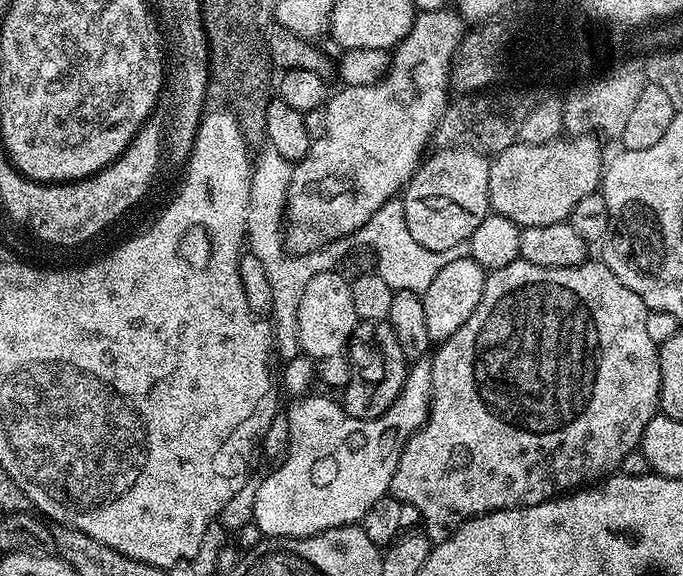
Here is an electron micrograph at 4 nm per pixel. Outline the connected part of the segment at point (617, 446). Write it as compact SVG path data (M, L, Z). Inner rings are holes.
M589 258L584 263L578 266L570 266L569 268L534 266L530 262L519 259L510 262L510 266L502 266L496 272L488 272L484 282L484 289L482 290L482 298L478 302L478 306L474 306L474 314L470 314L470 318L466 318L466 322L462 322L459 330L449 340L443 341L435 349L435 352L437 351L436 356L434 352L434 355L431 357L432 409L428 411L428 420L425 422L423 428L413 432L412 437L404 443L404 449L398 458L398 466L394 470L390 494L402 502L410 502L410 506L414 506L414 510L418 510L422 521L423 535L427 536L433 542L447 540L464 521L471 520L473 516L484 516L487 512L501 512L507 508L538 506L542 502L559 497L561 494L571 493L581 486L588 486L593 482L603 481L605 478L613 475L619 469L622 458L626 458L626 454L630 454L639 449L642 434L646 430L650 418L658 415L658 409L660 407L660 349L658 347L658 340L652 337L652 332L648 329L648 316L650 317L650 309L642 302L642 298L638 298L638 294L634 294L634 290L630 290L630 286L618 282L614 270L610 270L604 265L603 259L600 258L596 258L596 260L595 258Z

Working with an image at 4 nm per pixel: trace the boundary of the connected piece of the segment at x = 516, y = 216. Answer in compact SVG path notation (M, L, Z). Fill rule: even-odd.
M592 134L564 139L540 145L517 142L495 154L490 163L488 191L488 207L495 215L510 218L521 228L562 224L586 194L601 187L606 167L606 156L600 153L601 141Z

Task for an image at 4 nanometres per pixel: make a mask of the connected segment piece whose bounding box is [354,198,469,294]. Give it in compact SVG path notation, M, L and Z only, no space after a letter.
M393 198L379 208L362 227L354 233L354 240L357 240L364 248L369 248L376 255L376 265L374 271L377 276L386 282L393 290L401 292L410 290L411 292L424 293L430 290L430 282L442 270L442 266L450 266L458 258L469 255L467 243L458 246L450 246L450 250L426 250L426 246L418 246L414 238L410 235L410 230L406 227L406 214L404 213L403 199Z

